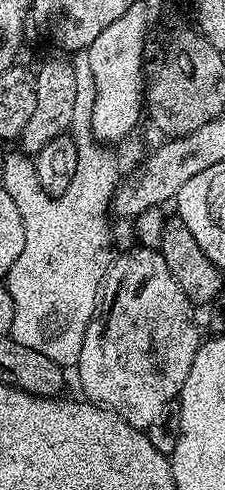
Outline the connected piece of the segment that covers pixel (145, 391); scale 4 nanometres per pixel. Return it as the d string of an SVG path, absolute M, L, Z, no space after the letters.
M134 246L131 252L115 259L106 274L104 287L100 293L100 311L90 321L84 334L84 346L76 365L78 384L87 401L107 408L124 418L134 428L147 430L156 422L156 417L164 411L164 406L179 399L188 370L198 353L200 335L194 325L192 302L180 290L180 282L172 278L168 262L157 248Z

